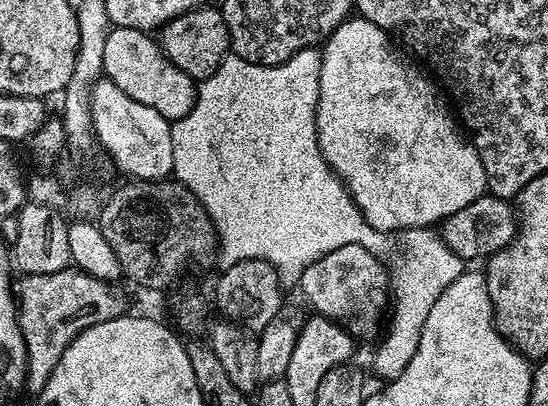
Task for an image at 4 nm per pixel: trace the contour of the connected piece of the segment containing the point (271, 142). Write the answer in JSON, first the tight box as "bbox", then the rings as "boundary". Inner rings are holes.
{"bbox":[171,48,383,287],"boundary":[[[307,48],[290,55],[285,62],[273,66],[254,64],[250,60],[242,60],[238,55],[229,53],[218,64],[213,74],[208,75],[199,83],[196,92],[196,102],[190,112],[171,123],[173,136],[173,168],[175,181],[181,182],[185,188],[199,200],[212,221],[212,228],[216,231],[218,243],[218,258],[220,254],[221,267],[234,264],[238,260],[261,258],[266,260],[278,272],[281,287],[295,287],[305,267],[317,262],[322,256],[334,252],[334,248],[346,248],[346,244],[358,244],[362,248],[375,254],[380,250],[380,236],[383,230],[375,230],[362,216],[362,212],[354,204],[348,194],[348,189],[330,168],[328,161],[322,156],[318,148],[316,135],[316,105],[318,104],[318,76],[320,75],[320,50]]]}

